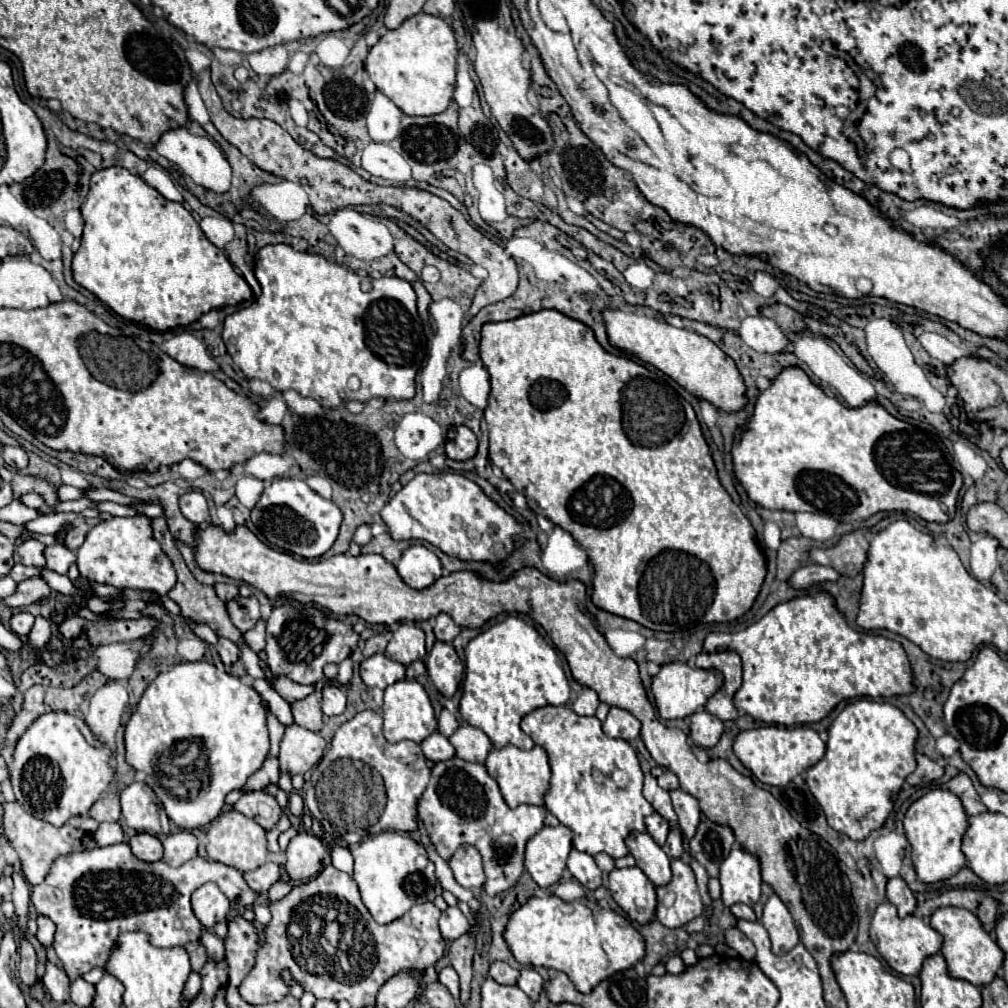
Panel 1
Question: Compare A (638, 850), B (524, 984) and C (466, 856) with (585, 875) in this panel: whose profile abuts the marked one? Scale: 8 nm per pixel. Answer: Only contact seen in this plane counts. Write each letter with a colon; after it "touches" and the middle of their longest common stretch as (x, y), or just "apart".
A: apart
B: apart
C: apart

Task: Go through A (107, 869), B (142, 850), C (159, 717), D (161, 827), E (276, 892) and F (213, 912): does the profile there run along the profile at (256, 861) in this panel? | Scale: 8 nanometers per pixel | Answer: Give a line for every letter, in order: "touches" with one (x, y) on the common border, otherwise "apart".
A: touches (225, 864)
B: apart
C: touches (213, 819)
D: apart
E: apart
F: apart

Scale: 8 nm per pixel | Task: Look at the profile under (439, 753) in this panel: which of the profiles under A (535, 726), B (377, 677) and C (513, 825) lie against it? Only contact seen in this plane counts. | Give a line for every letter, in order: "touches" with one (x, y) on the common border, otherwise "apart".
A: apart
B: apart
C: touches (445, 759)

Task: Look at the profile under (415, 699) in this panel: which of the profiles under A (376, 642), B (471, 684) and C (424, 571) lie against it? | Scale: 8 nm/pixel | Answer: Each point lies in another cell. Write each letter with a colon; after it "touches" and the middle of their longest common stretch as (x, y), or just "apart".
A: apart
B: apart
C: apart

